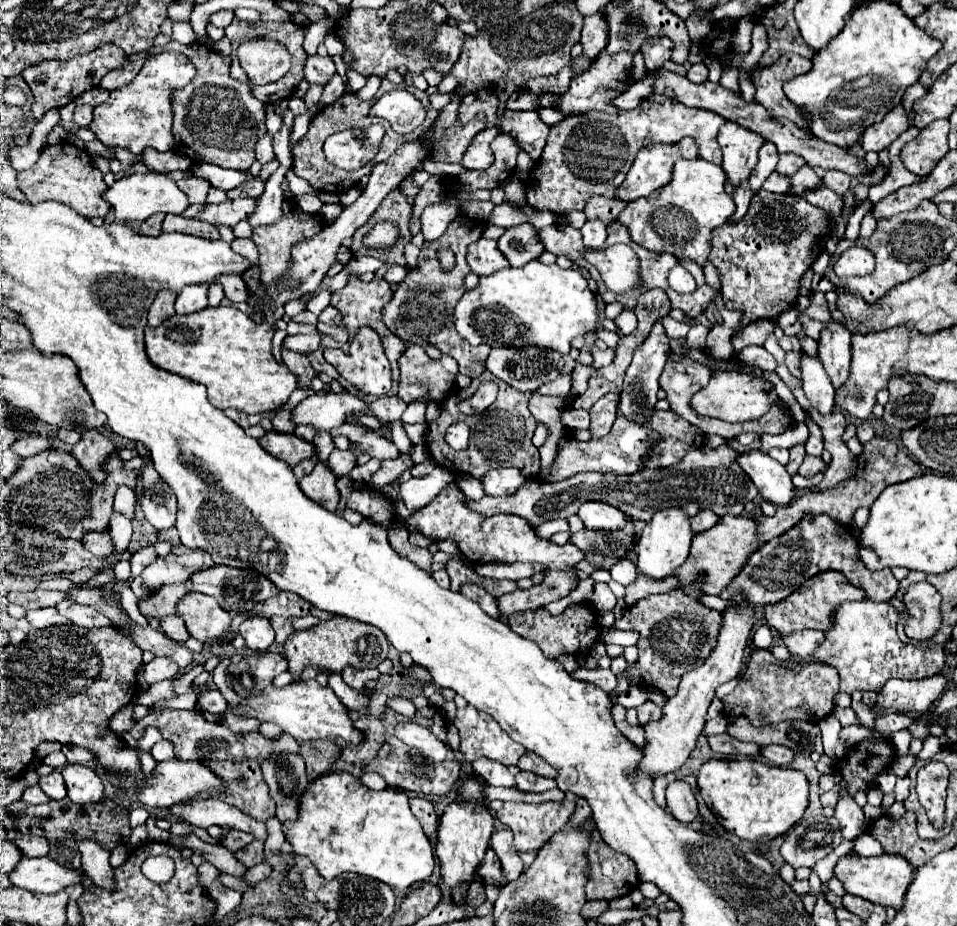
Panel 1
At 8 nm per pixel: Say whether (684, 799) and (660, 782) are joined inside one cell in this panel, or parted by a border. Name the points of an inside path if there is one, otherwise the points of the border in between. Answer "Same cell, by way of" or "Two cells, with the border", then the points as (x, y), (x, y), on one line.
Two cells, with the border (667, 807), (665, 793), (667, 790), (667, 785), (669, 785), (670, 778)

